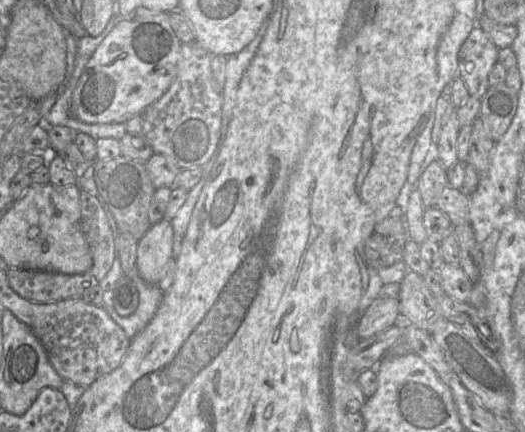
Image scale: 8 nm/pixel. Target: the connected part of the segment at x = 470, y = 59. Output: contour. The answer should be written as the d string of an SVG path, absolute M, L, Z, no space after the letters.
M477 24L462 44L458 52L458 76L460 76L469 92L469 95L480 99L486 94L489 85L489 74L498 62L499 48Z

